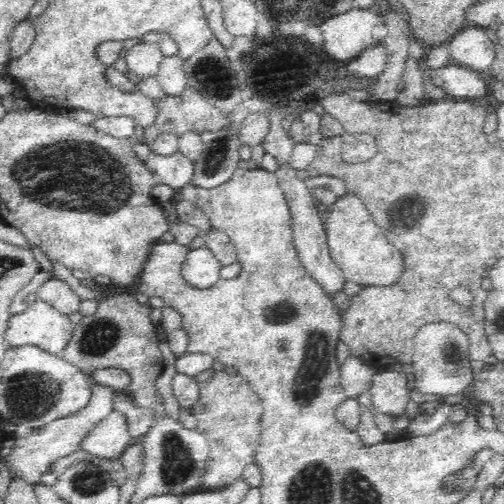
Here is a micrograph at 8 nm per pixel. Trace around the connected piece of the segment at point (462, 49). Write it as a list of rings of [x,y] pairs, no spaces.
[[[468,28],[456,32],[450,44],[450,60],[456,66],[472,68],[480,74],[488,74],[496,60],[496,42],[488,36],[486,28]]]

